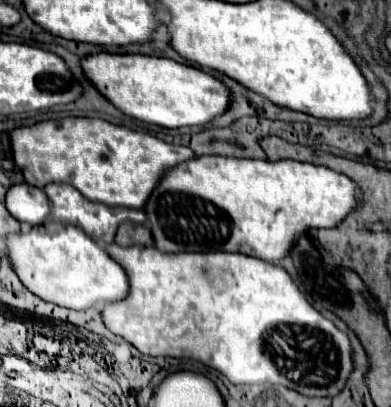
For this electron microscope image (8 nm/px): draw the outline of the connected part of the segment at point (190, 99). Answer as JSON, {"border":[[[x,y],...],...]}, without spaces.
{"border":[[[97,53],[85,57],[81,65],[93,85],[119,111],[145,123],[155,123],[167,129],[207,125],[215,117],[223,115],[233,101],[229,87],[221,79],[165,57]]]}

